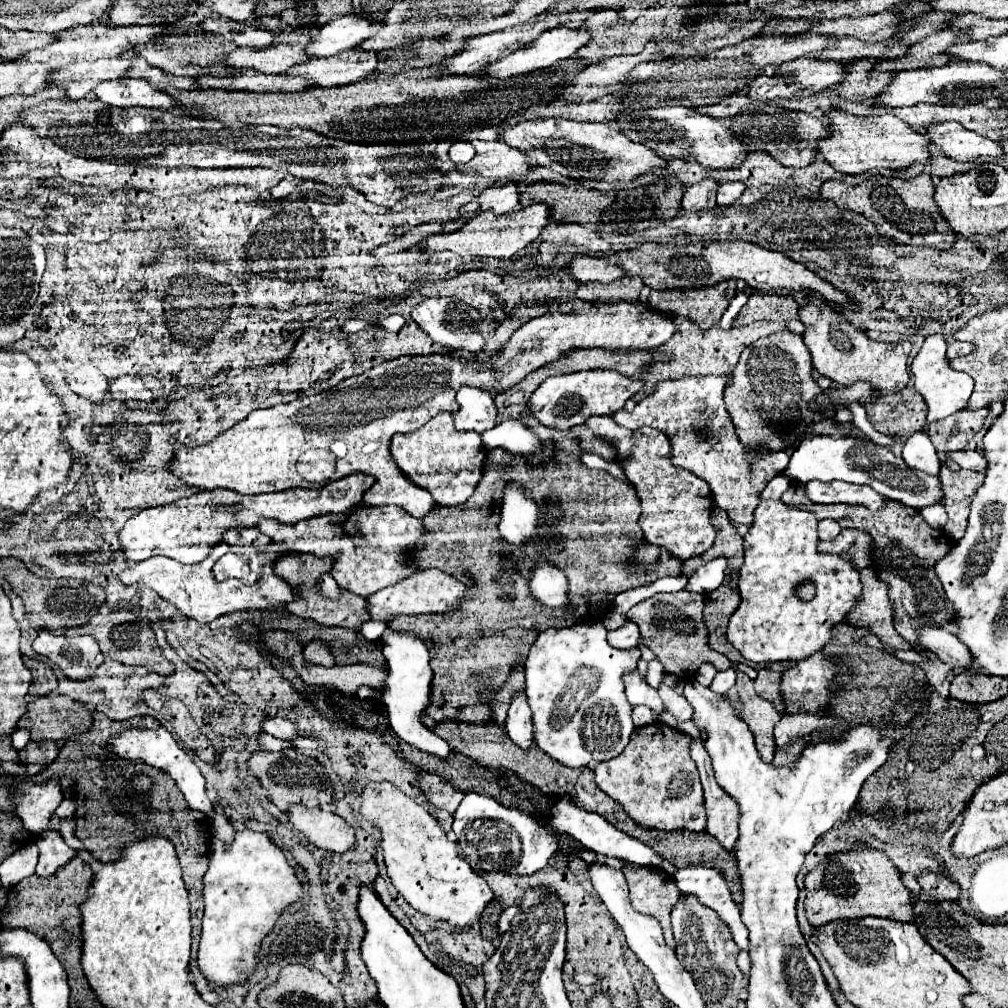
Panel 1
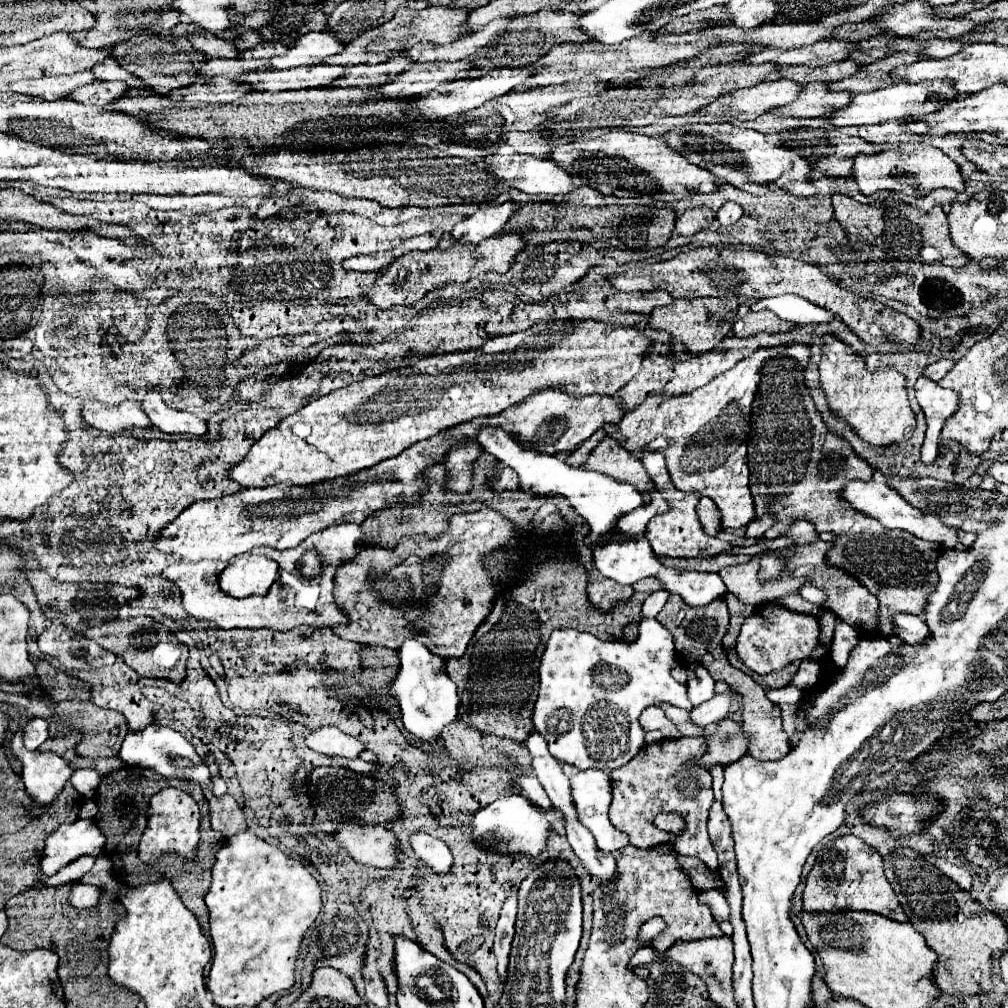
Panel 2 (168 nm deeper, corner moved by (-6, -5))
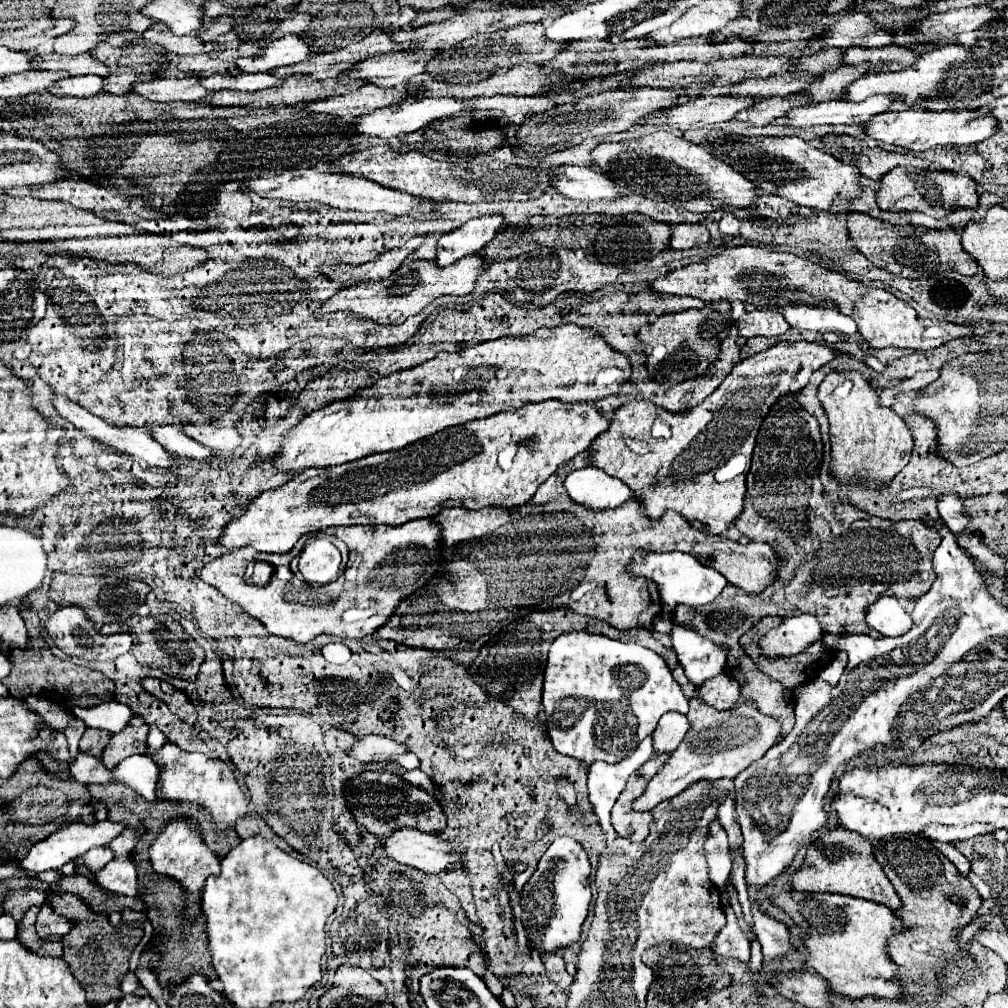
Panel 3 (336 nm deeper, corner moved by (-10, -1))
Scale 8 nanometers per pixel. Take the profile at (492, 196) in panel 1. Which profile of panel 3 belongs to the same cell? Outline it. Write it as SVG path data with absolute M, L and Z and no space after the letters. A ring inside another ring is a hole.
M482 215L442 235L438 241L436 263L440 267L446 267L474 251L482 251L498 233L498 229L502 227L502 221L504 221L502 215Z

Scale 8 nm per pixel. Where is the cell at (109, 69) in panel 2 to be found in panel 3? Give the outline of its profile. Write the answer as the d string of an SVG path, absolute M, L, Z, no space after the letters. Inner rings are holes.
M48 53L48 57L40 59L42 67L52 69L52 71L68 71L70 75L108 75L108 67L94 59L92 53L80 53L80 55L58 55L58 53Z

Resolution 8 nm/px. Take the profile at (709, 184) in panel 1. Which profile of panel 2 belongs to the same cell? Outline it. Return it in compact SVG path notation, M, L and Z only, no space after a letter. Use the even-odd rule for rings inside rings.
M706 207L690 209L676 219L676 233L678 235L694 235L702 229L710 229L712 223L714 223L714 215Z

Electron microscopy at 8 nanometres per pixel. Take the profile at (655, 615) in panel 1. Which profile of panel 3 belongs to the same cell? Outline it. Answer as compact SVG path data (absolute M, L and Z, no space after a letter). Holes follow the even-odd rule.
M788 393L770 407L756 437L752 467L746 479L746 505L734 521L750 541L778 541L782 545L782 551L778 551L782 561L778 579L762 593L748 595L748 603L738 599L740 589L726 585L712 603L696 611L680 605L674 611L674 623L692 627L700 637L728 647L726 673L740 683L740 695L744 699L754 701L764 715L772 715L782 723L780 741L794 727L794 695L758 671L738 645L740 635L766 615L792 617L810 613L818 617L824 633L866 633L876 637L864 621L866 609L880 597L922 597L936 579L932 555L942 541L936 531L918 521L880 519L846 503L828 503L820 481L824 451L820 425L796 399L798 393Z

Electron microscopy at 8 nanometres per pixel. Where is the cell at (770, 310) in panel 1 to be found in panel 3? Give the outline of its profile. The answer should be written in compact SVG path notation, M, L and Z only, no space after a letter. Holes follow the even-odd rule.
M754 309L744 313L738 321L736 321L736 329L740 337L774 337L774 335L782 335L790 329L790 325L786 323L786 319L776 311L776 309Z

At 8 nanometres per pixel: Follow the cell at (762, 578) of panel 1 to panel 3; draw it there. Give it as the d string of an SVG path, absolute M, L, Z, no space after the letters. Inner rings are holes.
M796 615L786 617L782 623L774 629L770 629L760 641L758 649L762 655L768 655L768 659L778 657L794 657L802 653L806 647L816 643L822 637L818 633L818 621L812 615Z

